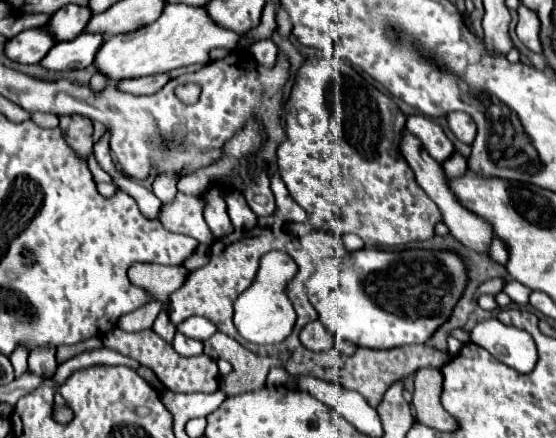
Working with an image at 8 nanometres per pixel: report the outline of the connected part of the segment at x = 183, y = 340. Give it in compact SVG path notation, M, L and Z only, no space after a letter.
M180 332L176 334L172 346L174 346L174 350L176 350L180 356L186 356L186 358L202 354L202 342L198 342L198 340L190 340L190 338L182 336Z

